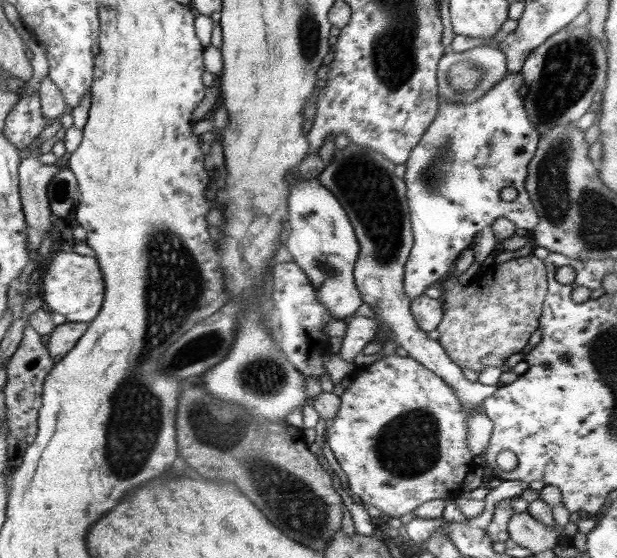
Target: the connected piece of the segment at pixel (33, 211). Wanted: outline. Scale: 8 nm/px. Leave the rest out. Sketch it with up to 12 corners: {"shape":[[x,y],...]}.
{"shape":[[37,137],[18,167],[31,255],[51,230],[47,186],[59,164],[40,162]]}

